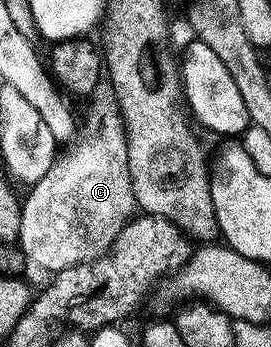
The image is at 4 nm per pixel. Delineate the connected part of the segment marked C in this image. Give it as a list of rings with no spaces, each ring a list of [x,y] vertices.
[[[100,79],[90,98],[85,117],[80,120],[67,155],[60,154],[40,182],[32,184],[31,193],[22,200],[18,244],[32,266],[54,273],[88,263],[107,254],[124,225],[136,212],[132,175],[129,173],[127,133],[123,127],[116,91],[109,79]]]

